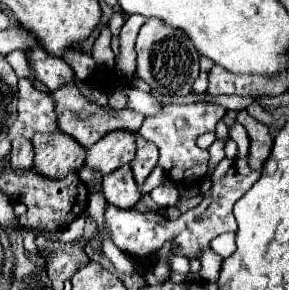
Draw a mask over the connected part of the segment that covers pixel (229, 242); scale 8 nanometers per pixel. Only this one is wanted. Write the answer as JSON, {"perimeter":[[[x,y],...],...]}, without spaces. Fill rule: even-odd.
{"perimeter":[[[221,234],[211,242],[211,250],[223,258],[231,256],[235,250],[235,234]]]}

